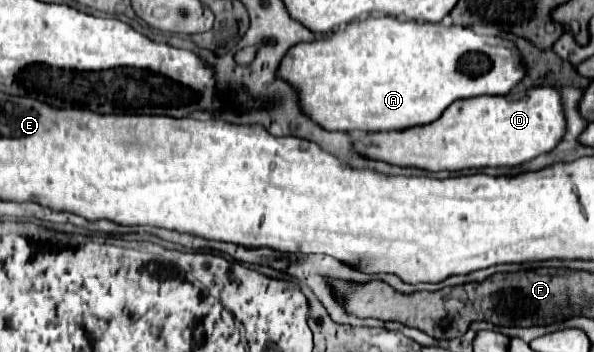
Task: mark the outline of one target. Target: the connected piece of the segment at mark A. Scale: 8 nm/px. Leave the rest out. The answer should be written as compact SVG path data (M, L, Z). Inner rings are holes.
M393 16L363 18L335 30L327 38L295 44L283 56L277 76L295 88L299 108L305 116L325 130L339 132L381 132L429 124L437 120L451 102L483 94L507 94L525 76L523 62L513 42L497 36L481 36L465 26L447 28L440 22L399 20ZM477 52L487 58L477 58Z

